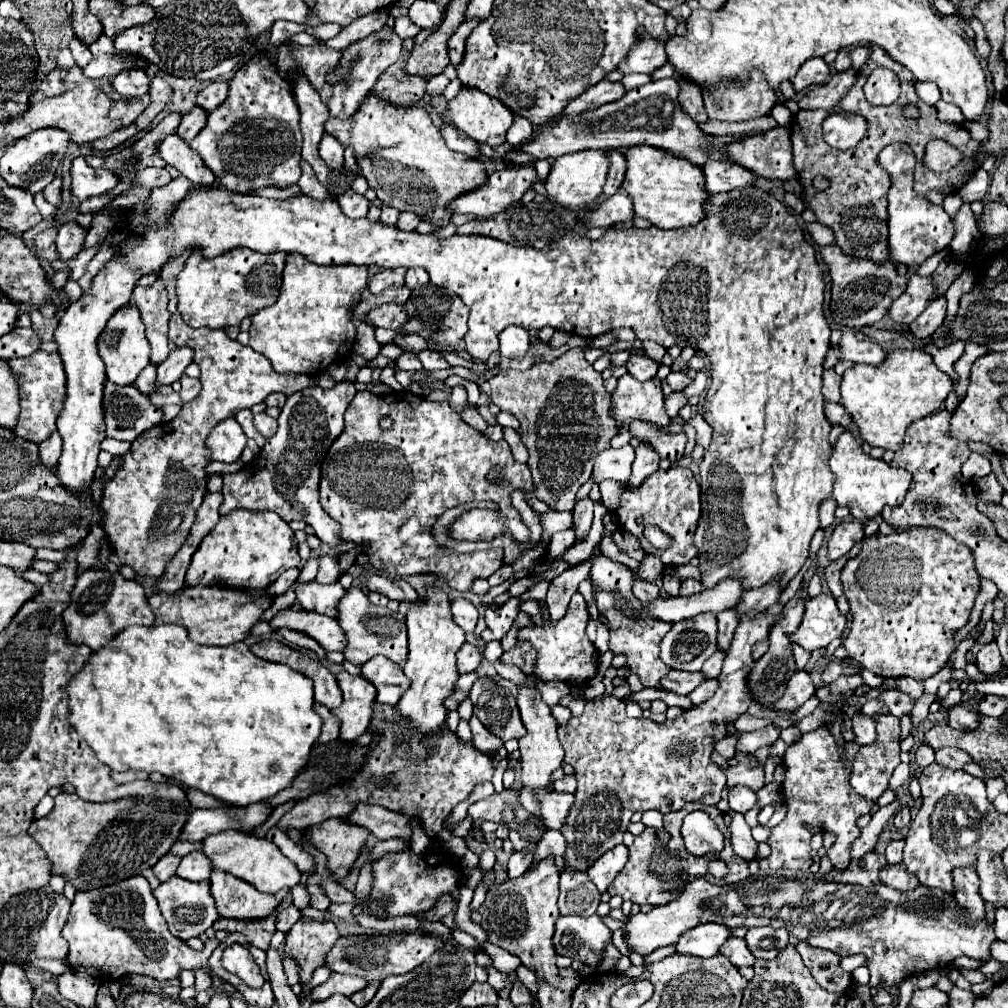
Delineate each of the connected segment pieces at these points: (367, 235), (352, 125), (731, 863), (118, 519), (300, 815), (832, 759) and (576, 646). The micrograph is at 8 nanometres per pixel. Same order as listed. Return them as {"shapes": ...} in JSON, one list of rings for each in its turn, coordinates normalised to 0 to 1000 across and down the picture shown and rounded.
{"shapes":[[[[200,185],[200,187],[190,187],[187,190],[187,194],[183,198],[177,200],[177,204],[171,210],[171,216],[167,218],[169,224],[167,226],[159,226],[159,224],[147,224],[143,230],[133,232],[133,238],[129,240],[129,244],[119,246],[113,256],[91,276],[91,284],[87,290],[83,290],[79,294],[77,300],[73,300],[63,313],[58,319],[58,325],[54,329],[54,339],[58,341],[58,351],[62,355],[63,361],[63,369],[65,369],[65,395],[63,395],[63,405],[60,407],[58,415],[56,415],[56,423],[58,429],[62,431],[63,437],[63,444],[62,444],[62,452],[58,456],[58,474],[60,478],[75,488],[81,488],[93,474],[93,466],[97,462],[97,450],[99,450],[99,438],[105,435],[105,421],[103,421],[103,407],[101,407],[101,387],[105,381],[105,363],[97,351],[97,343],[95,337],[101,331],[107,315],[129,298],[129,292],[137,280],[137,276],[145,274],[145,272],[157,272],[167,260],[171,260],[173,256],[177,256],[183,248],[200,248],[200,254],[204,256],[212,256],[216,252],[222,252],[230,246],[248,246],[252,250],[260,250],[260,252],[270,252],[270,250],[296,250],[300,252],[304,258],[312,260],[312,262],[341,262],[341,260],[349,260],[353,264],[377,264],[377,266],[409,266],[409,264],[417,264],[427,272],[427,280],[438,286],[444,286],[448,290],[452,290],[456,294],[456,298],[466,306],[466,317],[464,317],[464,329],[460,333],[462,339],[462,347],[468,355],[472,357],[484,357],[486,349],[492,347],[492,339],[494,339],[494,331],[506,323],[518,323],[520,327],[536,327],[540,323],[548,323],[552,327],[563,329],[563,331],[573,331],[577,335],[591,335],[595,331],[607,329],[611,325],[627,325],[631,329],[631,335],[635,337],[649,337],[659,345],[665,343],[688,343],[692,345],[696,351],[700,351],[700,355],[706,359],[706,383],[700,391],[700,401],[696,403],[696,413],[698,417],[706,423],[708,431],[706,431],[706,440],[700,444],[698,454],[694,458],[694,488],[696,488],[696,510],[694,510],[694,518],[688,530],[688,542],[692,542],[692,565],[694,565],[694,579],[698,585],[708,583],[714,575],[720,573],[728,573],[736,579],[738,585],[746,585],[762,579],[768,573],[774,573],[774,581],[780,583],[782,577],[794,567],[794,563],[798,562],[802,550],[804,550],[804,536],[808,532],[808,528],[813,524],[813,516],[812,516],[812,502],[821,496],[825,492],[825,478],[827,472],[823,470],[821,464],[821,454],[825,450],[823,438],[821,438],[821,431],[825,427],[825,421],[819,417],[817,413],[817,399],[815,399],[815,359],[819,349],[823,347],[823,323],[821,317],[815,310],[815,300],[817,300],[817,276],[815,276],[815,268],[810,260],[810,250],[808,246],[800,240],[798,230],[794,228],[790,216],[778,206],[776,200],[772,200],[768,194],[756,190],[754,187],[748,188],[728,188],[724,192],[710,192],[704,194],[704,198],[700,200],[700,216],[692,222],[692,224],[683,224],[683,226],[669,226],[669,228],[655,228],[651,224],[645,224],[643,228],[635,228],[635,226],[621,226],[621,228],[607,228],[601,226],[599,234],[595,234],[593,238],[585,238],[583,234],[575,234],[569,228],[565,228],[562,234],[558,234],[556,238],[544,242],[538,248],[532,246],[512,246],[488,236],[480,236],[480,234],[446,234],[442,238],[433,238],[429,232],[415,232],[415,230],[399,230],[393,224],[379,224],[379,220],[367,220],[365,216],[343,216],[335,204],[335,200],[331,196],[325,198],[312,198],[308,194],[292,194],[286,198],[270,198],[270,196],[260,196],[260,194],[248,194],[248,192],[234,192],[228,190],[224,187],[214,187],[214,185]]],[[[367,93],[351,117],[327,117],[323,121],[323,131],[341,145],[351,147],[359,175],[383,204],[397,210],[411,210],[417,218],[437,226],[446,222],[448,210],[444,208],[444,202],[450,196],[476,187],[484,179],[482,163],[462,157],[458,151],[448,151],[440,143],[440,137],[429,123],[425,111],[415,105],[411,105],[411,109],[391,109],[391,105],[375,101]]],[[[685,798],[685,800],[679,800],[677,804],[673,806],[665,806],[659,810],[659,821],[667,827],[667,833],[663,837],[657,837],[651,833],[651,821],[639,821],[639,825],[635,829],[631,829],[631,833],[627,835],[627,839],[623,841],[625,843],[625,851],[619,859],[619,863],[613,867],[613,871],[605,877],[603,885],[607,889],[615,889],[617,893],[625,893],[633,899],[637,897],[647,897],[647,899],[655,899],[657,895],[665,895],[669,891],[673,891],[673,887],[679,883],[679,879],[683,875],[687,875],[688,871],[692,869],[702,869],[702,855],[704,851],[690,851],[687,847],[681,845],[679,837],[677,837],[677,829],[675,829],[675,819],[677,819],[677,813],[683,806],[688,806],[688,804],[696,804],[696,806],[702,806],[702,810],[710,815],[710,819],[718,825],[720,829],[720,839],[718,843],[712,847],[714,853],[718,853],[722,857],[722,867],[724,869],[724,877],[726,875],[732,875],[732,873],[738,873],[744,869],[742,865],[742,857],[732,851],[724,839],[724,825],[722,821],[718,819],[718,813],[716,813],[716,806],[710,802],[710,800],[696,800],[696,798]]],[[[173,310],[168,317],[168,337],[175,343],[190,343],[192,345],[192,359],[198,363],[198,379],[200,379],[200,389],[183,405],[179,411],[167,419],[167,421],[157,421],[151,427],[139,431],[133,438],[127,450],[121,452],[123,462],[117,466],[113,476],[105,480],[103,490],[101,490],[101,510],[103,510],[103,526],[107,530],[107,536],[113,544],[113,550],[117,552],[119,560],[129,562],[137,571],[153,571],[159,573],[165,558],[177,548],[177,542],[185,536],[188,522],[192,518],[192,510],[196,502],[200,500],[204,492],[204,468],[202,462],[208,454],[204,454],[204,431],[220,417],[234,413],[240,405],[250,405],[252,401],[258,401],[264,397],[266,391],[270,389],[280,389],[284,393],[302,387],[302,385],[313,383],[312,375],[306,371],[276,371],[260,355],[258,351],[252,351],[248,343],[240,343],[234,337],[228,337],[222,326],[209,325],[188,325],[181,315],[179,310]]],[[[375,696],[371,698],[367,720],[373,724],[371,732],[375,732],[375,738],[369,736],[365,758],[359,762],[359,768],[355,768],[347,778],[331,780],[331,784],[325,784],[323,788],[310,788],[304,794],[296,794],[292,802],[278,812],[276,821],[280,825],[300,825],[325,812],[343,810],[347,796],[363,796],[403,810],[421,812],[423,827],[433,831],[442,810],[452,802],[452,798],[462,794],[472,778],[488,772],[488,754],[470,740],[454,734],[454,730],[450,730],[442,720],[438,720],[435,732],[423,734],[419,728],[411,728],[411,724],[395,712],[395,704],[391,704],[391,700],[379,700]]],[[[819,720],[810,722],[802,728],[796,728],[790,736],[786,736],[778,748],[778,762],[780,772],[776,778],[776,786],[782,800],[782,810],[776,817],[766,821],[766,829],[762,833],[766,847],[764,851],[756,853],[756,861],[764,863],[802,863],[806,857],[806,849],[802,847],[804,837],[804,823],[800,819],[812,819],[813,823],[823,823],[829,827],[829,837],[821,843],[821,849],[827,861],[837,863],[843,857],[843,839],[853,829],[849,813],[855,808],[861,808],[867,796],[859,796],[859,792],[851,790],[843,782],[843,756],[851,746],[851,738],[839,736],[837,738],[837,754],[833,752],[833,740],[825,732]]],[[[569,589],[563,607],[556,617],[548,617],[544,621],[524,621],[518,623],[514,629],[514,635],[526,635],[528,641],[534,647],[534,657],[532,657],[532,669],[538,675],[554,675],[554,677],[563,677],[563,679],[579,679],[585,673],[591,671],[593,665],[593,647],[589,639],[581,631],[581,617],[585,609],[581,603],[581,595],[577,589]]]]}

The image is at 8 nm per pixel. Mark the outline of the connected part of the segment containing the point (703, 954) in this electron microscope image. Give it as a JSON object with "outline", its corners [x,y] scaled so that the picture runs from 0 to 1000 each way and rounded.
{"outline":[[[694,917],[690,921],[681,923],[673,935],[671,935],[671,944],[681,946],[681,948],[694,948],[694,950],[704,950],[712,946],[712,940],[720,931],[724,931],[726,925],[720,925],[720,919],[716,917]]]}

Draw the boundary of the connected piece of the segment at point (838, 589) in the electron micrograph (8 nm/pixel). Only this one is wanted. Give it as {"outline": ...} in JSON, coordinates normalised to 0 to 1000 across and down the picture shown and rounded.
{"outline":[[[851,538],[839,552],[835,552],[835,554],[831,554],[829,558],[823,558],[823,560],[821,560],[821,563],[819,563],[819,577],[821,577],[821,583],[823,583],[823,587],[825,587],[827,593],[835,591],[835,577],[833,577],[835,562],[837,562],[845,552],[849,552],[849,550],[853,548],[853,544],[855,544],[855,540]]]}

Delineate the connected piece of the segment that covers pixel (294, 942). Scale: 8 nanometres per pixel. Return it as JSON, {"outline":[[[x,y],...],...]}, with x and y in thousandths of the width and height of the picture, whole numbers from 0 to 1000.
{"outline":[[[298,911],[288,925],[284,927],[282,946],[290,948],[300,962],[300,976],[308,972],[310,964],[319,958],[319,950],[335,933],[335,923],[331,915],[325,913],[312,913],[312,911]]]}

